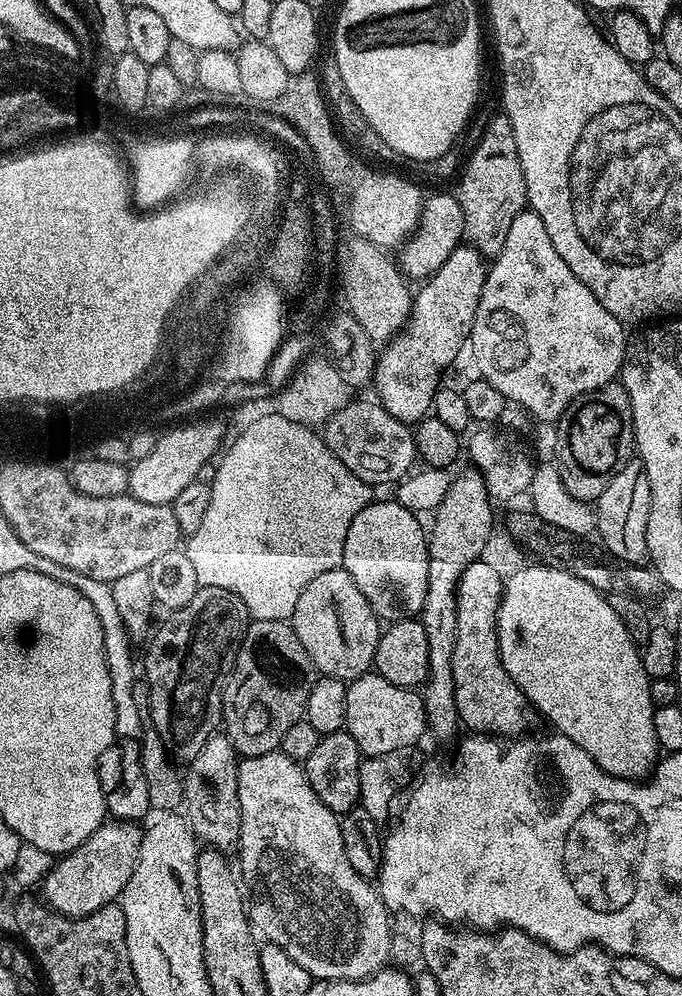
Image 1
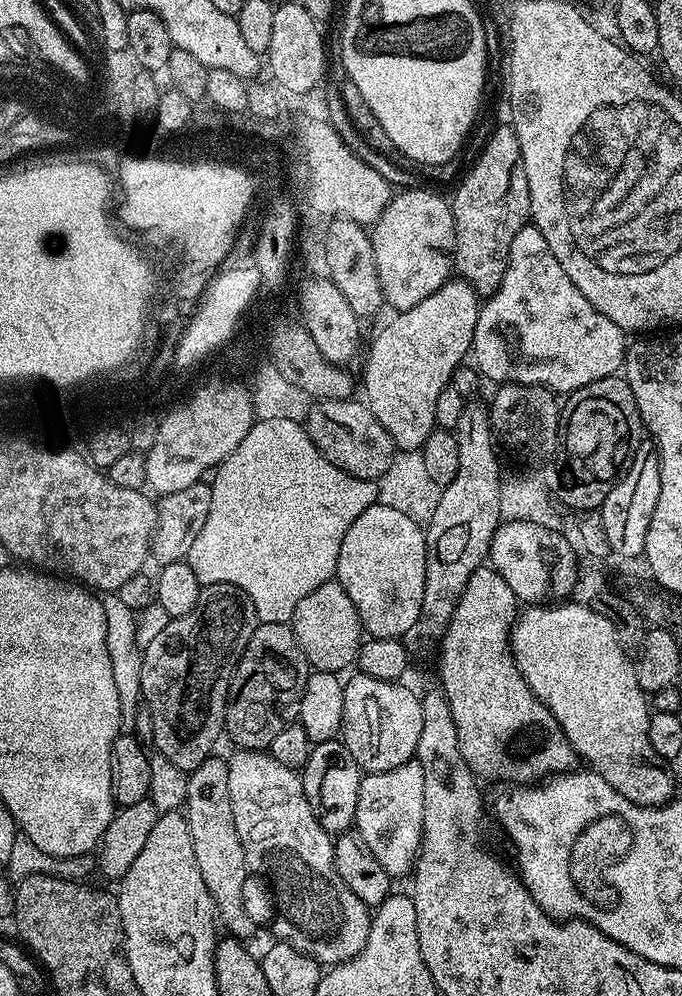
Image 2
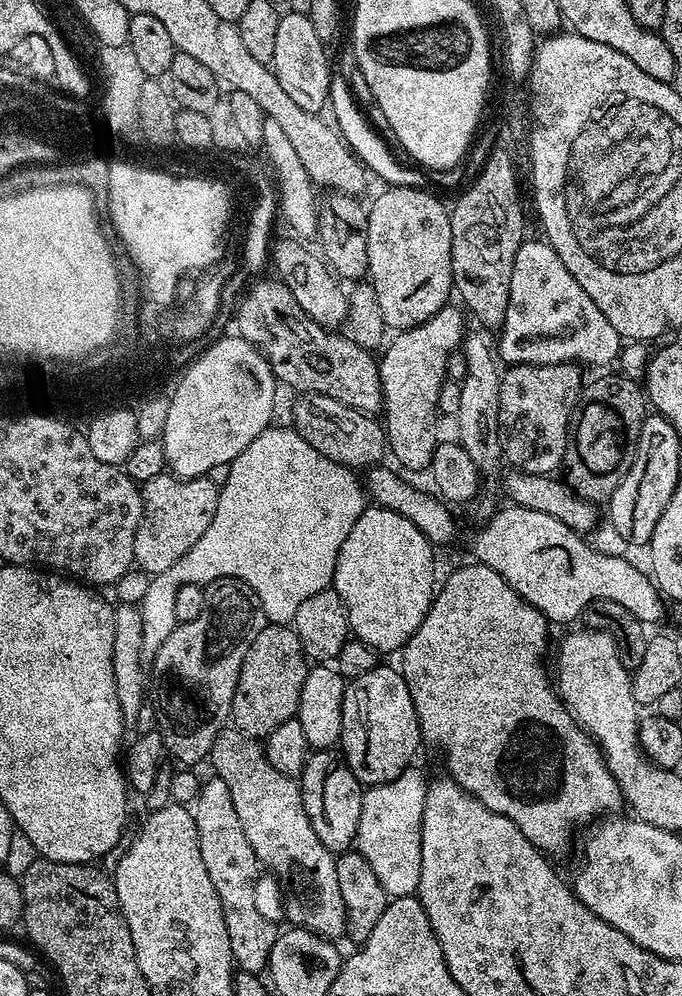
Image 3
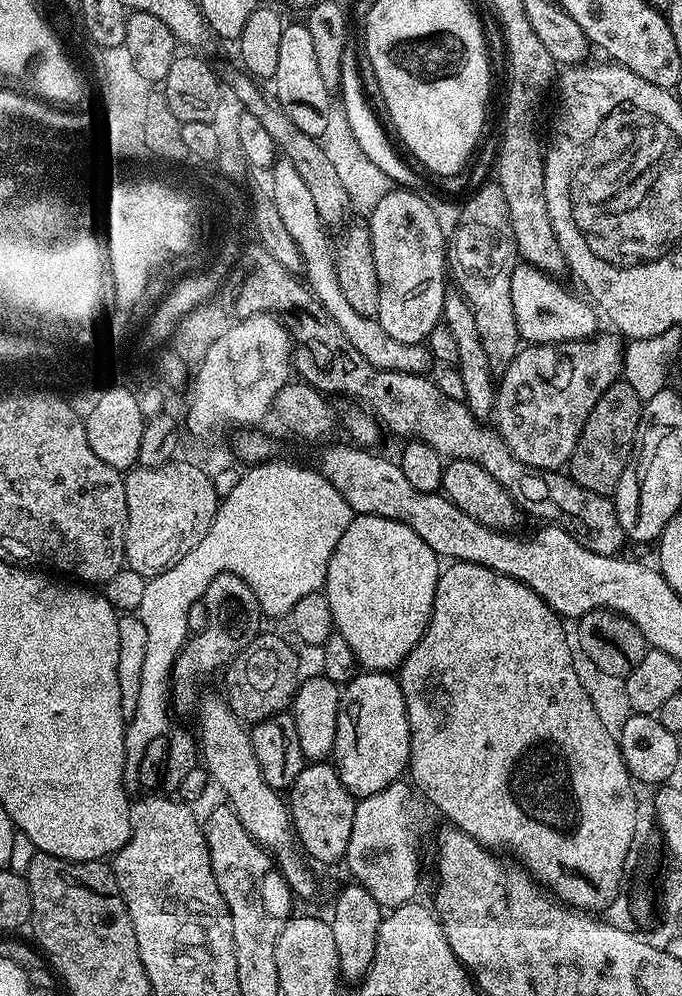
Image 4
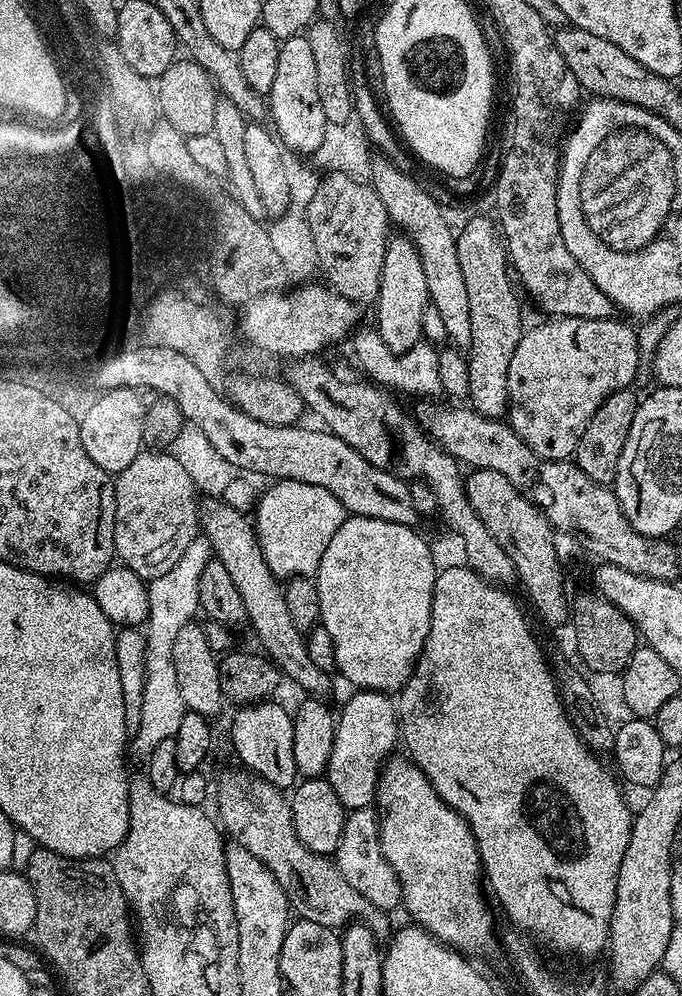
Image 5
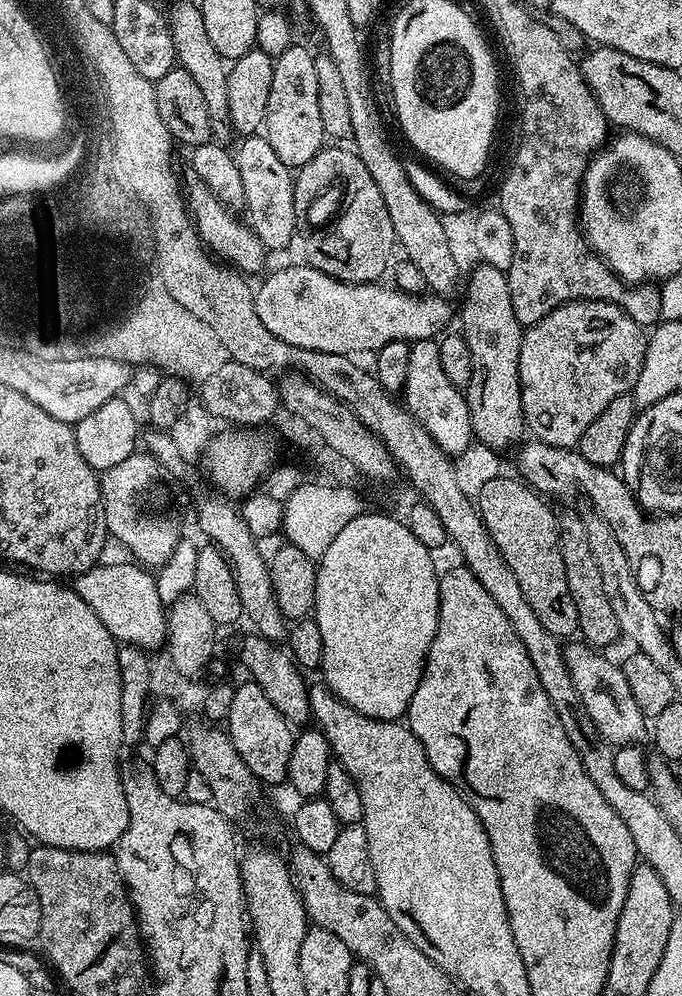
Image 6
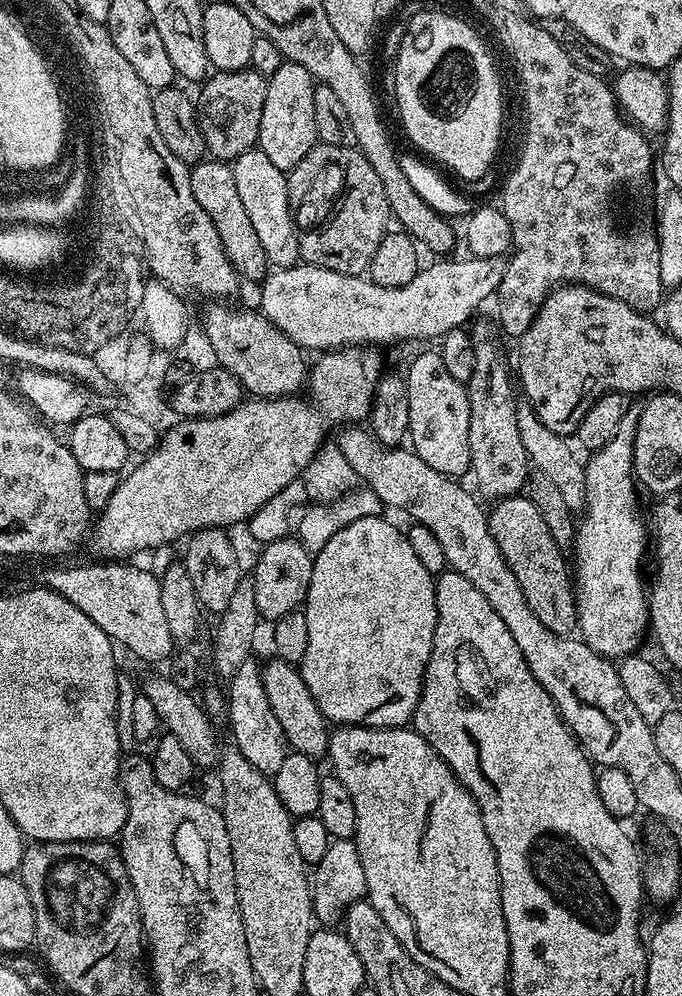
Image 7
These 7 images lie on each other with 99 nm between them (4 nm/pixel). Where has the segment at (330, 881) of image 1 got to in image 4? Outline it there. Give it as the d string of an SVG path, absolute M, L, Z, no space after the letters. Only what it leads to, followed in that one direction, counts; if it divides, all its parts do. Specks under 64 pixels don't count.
M220 694L201 695L198 705L199 716L198 756L203 767L208 770L211 783L215 787L217 784L224 791L223 799L232 805L234 814L238 814L238 822L246 826L246 830L255 838L256 843L274 854L278 872L280 868L285 882L292 887L293 894L296 896L314 895L316 880L312 877L311 870L307 868L309 865L294 847L292 815L288 813L285 797L277 789L271 788L266 778L262 778L262 770L258 766L258 758L254 758L252 737L245 721L239 720L232 713L227 699Z

